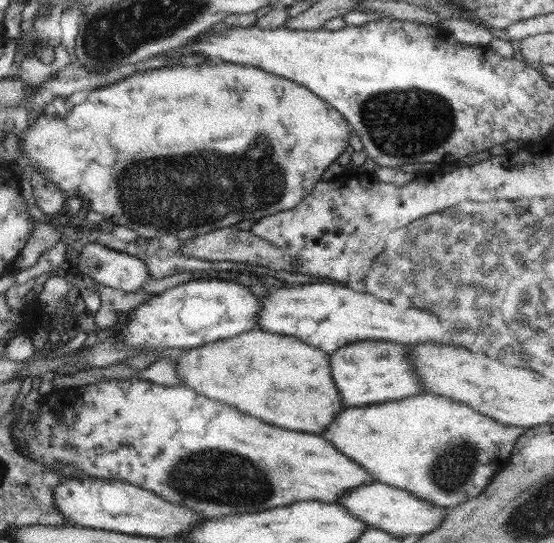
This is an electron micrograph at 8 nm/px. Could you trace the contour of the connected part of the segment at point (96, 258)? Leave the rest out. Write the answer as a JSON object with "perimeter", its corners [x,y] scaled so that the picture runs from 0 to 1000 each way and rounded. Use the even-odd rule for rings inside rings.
{"perimeter":[[[162,448],[148,457],[141,494],[179,523],[229,538],[255,534],[258,521],[273,512],[258,475],[179,448]]]}

